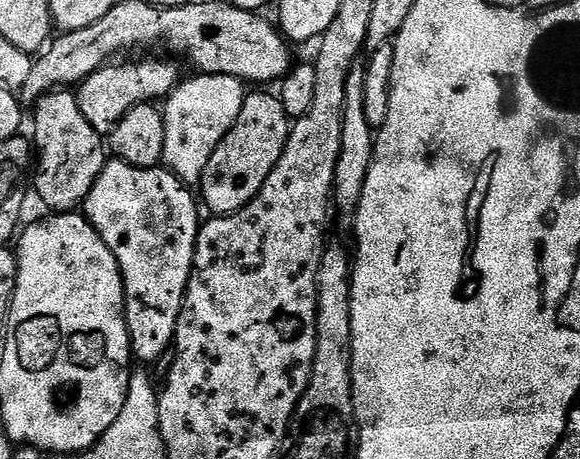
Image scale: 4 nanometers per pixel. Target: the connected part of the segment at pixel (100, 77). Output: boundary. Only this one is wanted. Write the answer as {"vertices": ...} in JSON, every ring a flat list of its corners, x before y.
{"vertices":[[147,58,144,62,123,62,120,66,104,64,84,82,78,83,77,97,81,116,85,116,85,120,89,120,89,124,93,124,93,128,99,134,110,135,117,123,134,106,158,103,166,99,167,95,179,85,181,73,179,74,178,68,174,66,176,63,171,62,158,62,155,58]]}

